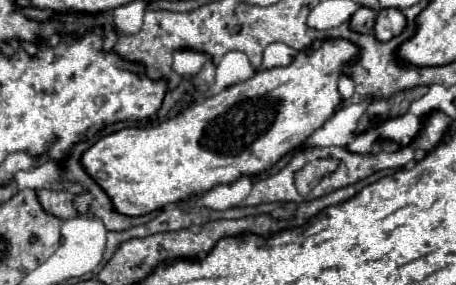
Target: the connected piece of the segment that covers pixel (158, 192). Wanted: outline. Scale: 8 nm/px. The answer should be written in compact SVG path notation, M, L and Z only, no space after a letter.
M327 39L327 41L319 43L319 47L313 47L309 53L307 53L307 51L299 51L287 67L259 69L251 79L241 81L241 83L237 83L237 85L231 85L231 87L223 89L221 93L217 93L217 95L213 95L213 97L205 97L205 99L201 99L199 103L187 107L187 109L185 109L183 113L179 113L177 117L171 117L171 119L167 119L167 121L163 121L163 123L159 123L159 125L155 125L155 127L153 127L153 125L151 125L151 127L125 127L125 129L121 129L121 131L115 131L115 133L111 133L111 135L101 137L93 147L89 147L89 149L81 155L81 165L83 165L83 169L91 175L91 179L107 193L107 197L111 199L113 209L115 209L117 213L121 213L121 215L127 215L127 217L147 215L147 213L151 213L151 211L163 209L163 207L169 205L169 203L179 203L179 201L183 201L183 199L187 199L187 197L191 197L191 195L201 195L201 193L209 191L211 187L221 185L221 183L223 183L223 185L229 185L229 183L233 183L235 179L239 179L241 175L259 175L261 171L267 171L271 165L275 165L283 155L295 151L313 131L317 131L317 129L335 113L335 109L337 109L337 107L341 105L341 101L343 101L341 95L339 95L339 89L337 89L339 79L341 79L341 75L345 73L347 65L353 63L357 57L359 57L359 47L357 47L355 43L351 43L351 41L347 41L347 39Z

